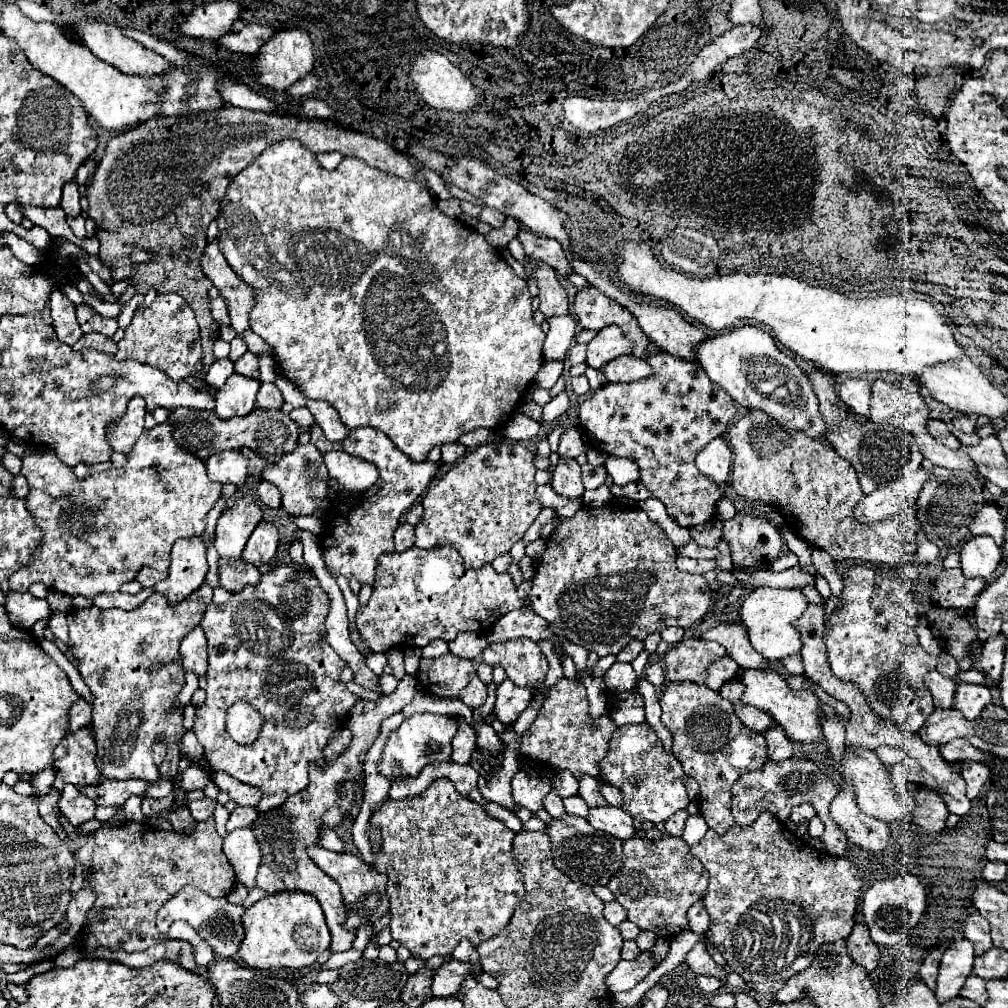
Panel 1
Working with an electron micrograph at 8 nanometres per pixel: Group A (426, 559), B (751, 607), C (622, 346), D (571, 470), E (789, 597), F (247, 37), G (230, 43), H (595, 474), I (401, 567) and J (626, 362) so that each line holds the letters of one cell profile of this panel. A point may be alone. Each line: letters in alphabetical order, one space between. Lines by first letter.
A I
B E
C
D
F G
H
J

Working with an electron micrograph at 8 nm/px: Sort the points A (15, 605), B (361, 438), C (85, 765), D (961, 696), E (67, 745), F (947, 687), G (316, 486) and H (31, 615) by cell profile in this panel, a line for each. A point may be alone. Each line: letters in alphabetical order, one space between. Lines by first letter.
A H
B
C E
D
F
G

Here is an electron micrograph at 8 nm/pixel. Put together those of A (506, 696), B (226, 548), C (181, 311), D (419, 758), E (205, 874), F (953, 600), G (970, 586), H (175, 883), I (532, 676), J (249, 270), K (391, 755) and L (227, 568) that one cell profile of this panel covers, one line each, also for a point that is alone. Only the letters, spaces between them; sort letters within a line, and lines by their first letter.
A
B
C
D K
E H
F G
I
J
L

